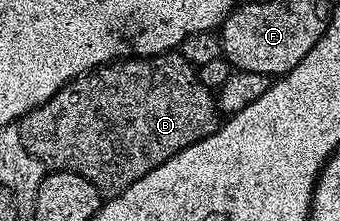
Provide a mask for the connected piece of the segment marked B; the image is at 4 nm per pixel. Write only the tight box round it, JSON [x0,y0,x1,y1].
[17,51,221,197]

